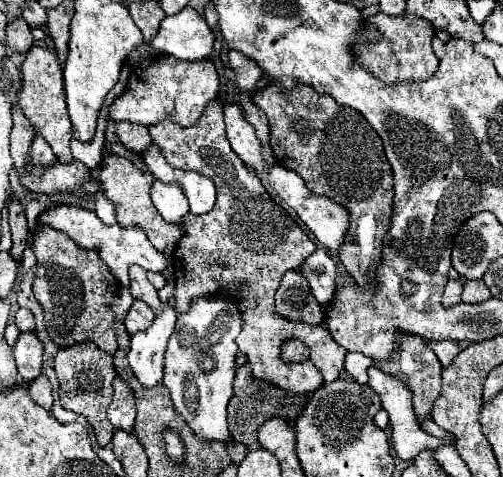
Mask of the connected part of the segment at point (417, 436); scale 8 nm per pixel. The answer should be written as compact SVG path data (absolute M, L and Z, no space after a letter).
M370 367L368 369L368 385L380 395L382 399L382 407L388 411L390 415L390 425L392 425L392 447L396 451L396 455L404 461L414 461L422 451L428 451L428 449L436 449L438 445L442 445L442 439L438 437L432 437L428 433L424 433L418 423L416 423L416 415L414 415L414 409L412 409L412 391L408 389L408 385L404 383L404 379L398 379L394 375L388 375L388 373L382 373L378 367Z

